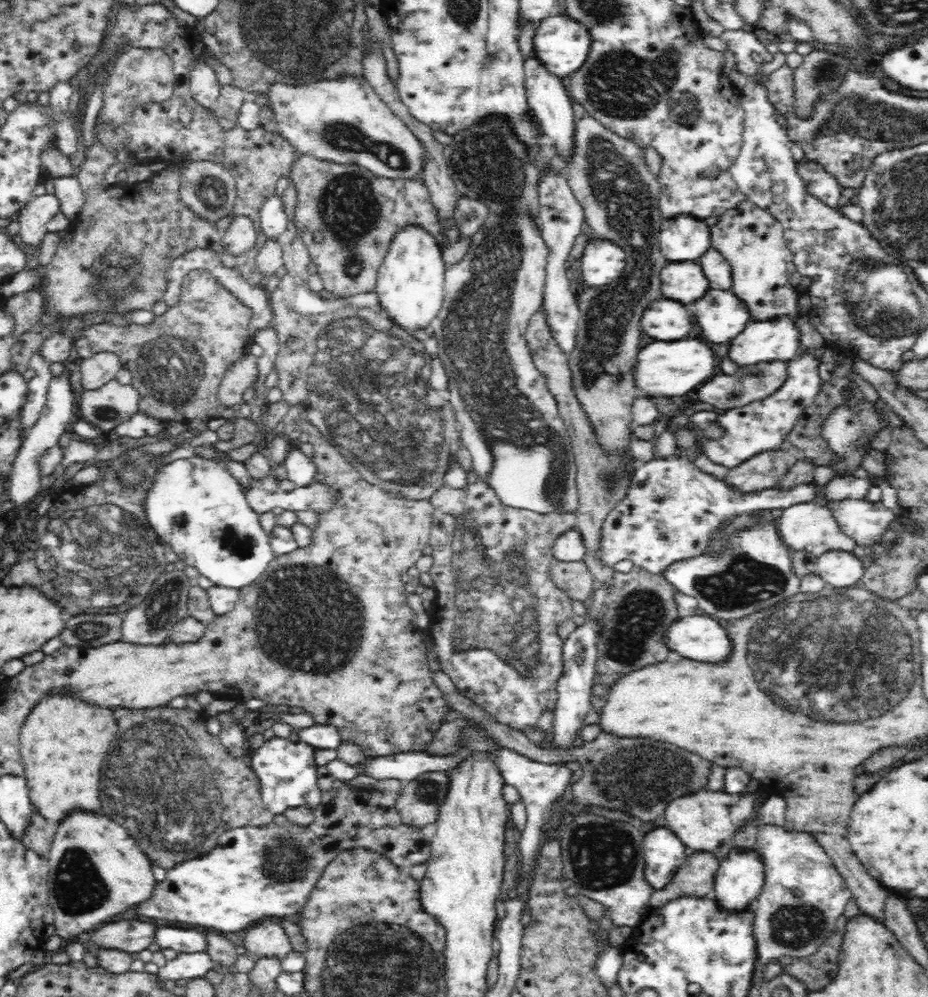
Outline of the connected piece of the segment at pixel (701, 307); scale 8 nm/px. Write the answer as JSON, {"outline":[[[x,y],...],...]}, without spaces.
{"outline":[[[708,288],[704,296],[688,308],[706,342],[731,342],[748,324],[746,308],[729,289]]]}

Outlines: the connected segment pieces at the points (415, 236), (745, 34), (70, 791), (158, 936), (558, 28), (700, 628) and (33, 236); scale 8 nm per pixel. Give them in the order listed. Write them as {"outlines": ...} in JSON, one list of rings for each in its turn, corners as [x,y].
{"outlines":[[[[407,221],[390,238],[382,264],[377,268],[376,291],[388,314],[410,331],[425,329],[442,308],[444,276],[449,264],[443,259],[443,247],[421,221]]],[[[725,28],[724,32],[722,32],[722,38],[728,42],[730,50],[736,52],[736,57],[733,58],[738,58],[738,66],[740,67],[737,71],[740,70],[746,76],[751,76],[750,74],[756,70],[758,64],[752,62],[750,54],[753,54],[752,50],[766,50],[765,45],[758,40],[751,28],[745,28],[745,30]]],[[[50,695],[28,715],[19,732],[19,748],[33,810],[52,824],[62,824],[78,812],[101,814],[100,772],[114,740],[113,709],[98,708],[76,699]]],[[[178,925],[152,926],[152,943],[156,943],[160,949],[174,949],[178,952],[205,951],[205,939],[200,932],[174,926]]],[[[564,13],[552,14],[541,20],[534,32],[532,42],[534,58],[542,63],[546,71],[564,81],[582,66],[590,50],[590,35],[587,34],[586,29],[579,22],[569,19]]],[[[686,616],[680,618],[674,628],[670,628],[672,650],[684,658],[702,662],[726,662],[736,651],[733,635],[725,622],[716,622],[708,616]]],[[[49,190],[44,195],[34,196],[20,212],[20,231],[16,238],[24,242],[26,248],[34,248],[30,252],[36,252],[46,236],[46,222],[61,212],[60,201],[54,192]]]]}

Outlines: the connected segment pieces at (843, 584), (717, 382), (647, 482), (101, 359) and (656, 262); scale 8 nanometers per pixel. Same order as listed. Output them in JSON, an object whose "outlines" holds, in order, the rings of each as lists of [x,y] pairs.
{"outlines":[[[[827,552],[817,558],[815,574],[822,579],[826,586],[846,590],[855,586],[856,582],[862,578],[866,562],[853,553]]],[[[772,360],[738,368],[736,374],[733,375],[718,374],[700,388],[698,397],[701,401],[720,409],[744,405],[750,401],[760,401],[763,397],[771,396],[786,384],[789,375],[788,368],[790,368],[790,361]]],[[[687,456],[662,459],[655,457],[638,463],[632,475],[632,484],[624,500],[608,513],[600,526],[600,544],[592,552],[600,567],[614,570],[620,560],[632,560],[634,567],[648,572],[662,573],[666,564],[702,555],[708,534],[730,518],[758,508],[778,511],[791,504],[817,499],[825,485],[810,480],[789,491],[766,489],[755,493],[730,491],[723,481],[712,474],[701,472]]],[[[102,352],[82,359],[80,362],[80,382],[85,390],[97,390],[115,379],[121,370],[116,354]]],[[[586,114],[584,117],[577,120],[577,152],[573,156],[572,166],[567,167],[567,181],[570,188],[573,190],[574,196],[578,199],[578,202],[582,205],[585,211],[585,222],[588,222],[588,226],[592,228],[592,232],[596,234],[596,238],[612,241],[616,246],[622,248],[625,254],[626,264],[623,268],[622,274],[618,278],[615,278],[612,282],[604,285],[601,291],[592,300],[586,300],[586,294],[583,291],[577,297],[577,303],[580,309],[580,322],[578,322],[578,346],[576,346],[576,352],[569,356],[570,369],[573,373],[574,381],[574,391],[578,394],[578,399],[585,406],[586,412],[592,417],[593,424],[596,424],[597,434],[601,438],[601,442],[605,444],[605,448],[625,448],[629,444],[629,434],[632,432],[634,424],[631,417],[631,405],[634,398],[642,396],[642,394],[636,391],[634,384],[630,382],[630,375],[628,375],[628,366],[632,362],[632,357],[635,353],[642,347],[640,341],[643,339],[641,332],[639,331],[639,321],[644,308],[647,304],[652,303],[652,300],[662,300],[662,293],[658,292],[659,288],[659,272],[662,270],[664,264],[668,264],[670,261],[662,254],[660,247],[658,246],[658,232],[660,232],[661,222],[660,218],[661,212],[658,206],[658,194],[660,192],[660,181],[658,181],[657,176],[650,173],[648,165],[644,160],[644,149],[640,148],[637,144],[634,144],[631,140],[620,136],[618,133],[610,131],[608,128],[604,127],[598,120],[594,117]]]]}

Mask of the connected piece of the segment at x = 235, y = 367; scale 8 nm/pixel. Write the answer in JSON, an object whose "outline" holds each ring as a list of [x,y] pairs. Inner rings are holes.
{"outline":[[[244,354],[240,360],[234,362],[221,385],[223,407],[239,407],[250,396],[258,374],[258,358],[254,354]]]}

